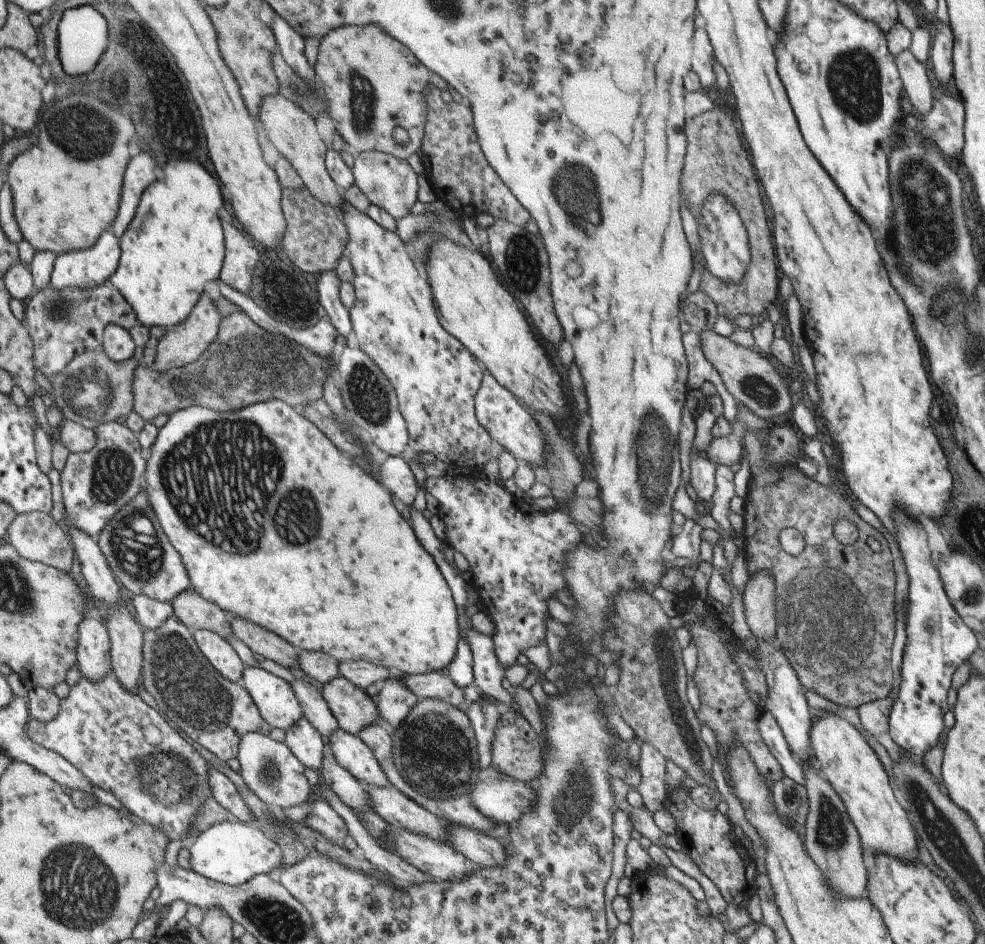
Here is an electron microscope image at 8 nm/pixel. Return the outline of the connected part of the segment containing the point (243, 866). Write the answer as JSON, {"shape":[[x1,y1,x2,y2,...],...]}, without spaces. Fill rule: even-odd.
{"shape":[[241,821,213,823,211,826,207,825,203,832,197,833,197,838,188,847,189,868,205,876,207,880,239,886,255,875,267,875,271,870,283,867,279,845,272,836,254,823]]}

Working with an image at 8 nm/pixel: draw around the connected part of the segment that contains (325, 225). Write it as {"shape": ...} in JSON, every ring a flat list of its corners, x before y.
{"shape":[[304,185,297,190,282,189,281,210,285,218,285,230,279,247,283,254,287,254,289,262,300,271,314,276,319,275,319,272,334,270,348,238,340,212,329,204,315,200]]}

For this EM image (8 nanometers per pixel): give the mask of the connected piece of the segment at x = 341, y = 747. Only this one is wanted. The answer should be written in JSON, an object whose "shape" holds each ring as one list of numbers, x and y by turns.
{"shape":[[337,727,327,739,331,754,337,764,342,766,358,781,366,785,375,785,375,788,391,788,387,776,383,774,381,766,370,748,357,738]]}

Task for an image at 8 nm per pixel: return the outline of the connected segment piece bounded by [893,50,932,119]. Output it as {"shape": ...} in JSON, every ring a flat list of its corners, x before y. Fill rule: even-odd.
{"shape":[[908,50,899,52,893,60,901,77,902,88,911,103,912,117,918,119,920,116,925,116,932,101,930,83,926,74,927,64,918,62]]}

